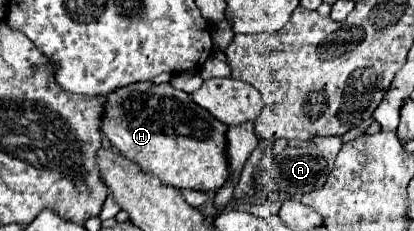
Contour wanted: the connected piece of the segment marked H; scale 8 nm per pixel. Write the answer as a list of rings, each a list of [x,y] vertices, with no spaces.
[[[137,82],[125,86],[123,90],[115,90],[107,96],[107,112],[103,116],[101,126],[103,136],[117,148],[125,158],[139,164],[143,172],[149,172],[163,180],[163,184],[173,188],[191,188],[199,192],[217,192],[229,178],[229,162],[227,162],[227,126],[197,106],[189,94],[173,88],[171,84],[151,84]]]

